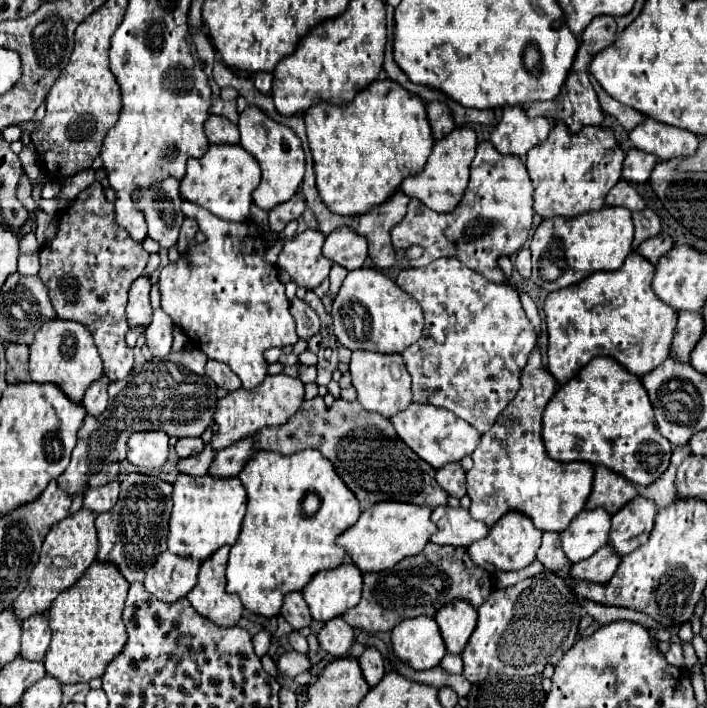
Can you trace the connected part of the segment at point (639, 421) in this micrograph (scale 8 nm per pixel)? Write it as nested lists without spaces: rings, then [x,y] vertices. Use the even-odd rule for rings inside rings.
[[[594,357],[572,381],[562,385],[548,403],[542,423],[546,453],[550,459],[560,463],[584,461],[590,465],[604,465],[614,473],[628,477],[628,481],[634,485],[650,485],[670,465],[672,443],[668,443],[668,439],[656,429],[656,419],[646,389],[642,387],[640,379],[628,373],[618,361],[612,361],[612,357]]]

